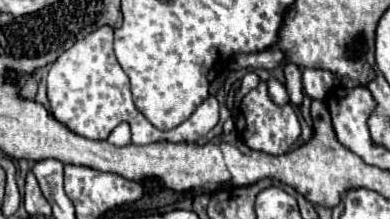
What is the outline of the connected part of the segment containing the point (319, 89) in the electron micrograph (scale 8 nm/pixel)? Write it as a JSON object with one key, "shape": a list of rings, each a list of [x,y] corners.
{"shape":[[[305,68],[301,78],[303,78],[303,90],[305,90],[305,94],[309,98],[315,98],[315,100],[323,100],[325,94],[333,86],[333,74],[327,72],[327,70]]]}

